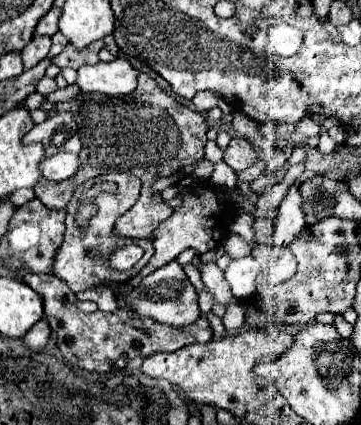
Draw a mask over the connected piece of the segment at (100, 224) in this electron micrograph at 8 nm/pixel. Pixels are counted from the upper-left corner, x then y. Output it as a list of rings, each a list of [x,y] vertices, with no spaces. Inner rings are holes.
[[[111,173],[111,175],[105,175],[105,179],[115,181],[115,183],[119,185],[119,191],[117,191],[117,193],[101,193],[101,195],[97,195],[97,197],[93,199],[93,203],[95,203],[95,207],[97,207],[97,215],[91,217],[87,229],[81,229],[81,227],[77,227],[77,223],[75,223],[77,203],[79,203],[79,197],[81,197],[83,189],[85,189],[85,187],[91,187],[91,185],[93,185],[95,181],[99,181],[99,179],[89,179],[89,181],[85,181],[83,185],[75,187],[73,197],[71,197],[71,201],[69,201],[69,205],[67,205],[67,219],[65,219],[67,231],[65,231],[65,241],[63,241],[61,249],[59,249],[59,255],[57,255],[55,265],[53,265],[53,275],[65,279],[67,285],[69,285],[69,289],[75,291],[75,293],[85,291],[85,289],[91,289],[91,287],[97,287],[97,285],[125,283],[125,281],[129,281],[131,277],[135,277],[135,275],[147,265],[147,261],[149,261],[151,255],[153,255],[153,243],[151,243],[149,239],[137,239],[137,245],[143,247],[145,253],[143,253],[143,257],[137,261],[137,265],[135,265],[131,271],[119,273],[119,271],[111,271],[111,269],[105,267],[103,255],[109,255],[117,245],[119,245],[119,247],[129,245],[129,241],[127,241],[127,239],[123,241],[121,235],[117,235],[113,227],[115,227],[115,219],[119,217],[119,213],[125,213],[125,211],[137,201],[139,189],[141,189],[139,179],[137,179],[135,175],[129,175],[129,173]],[[87,249],[91,251],[89,259],[87,259]]]

